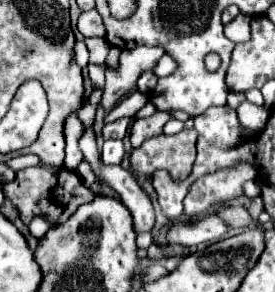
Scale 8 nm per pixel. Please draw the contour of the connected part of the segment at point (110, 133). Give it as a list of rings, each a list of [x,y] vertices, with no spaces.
[[[122,117],[122,119],[114,121],[114,123],[106,123],[104,129],[102,129],[104,139],[124,139],[126,131],[130,127],[130,121],[132,121],[130,117]]]

